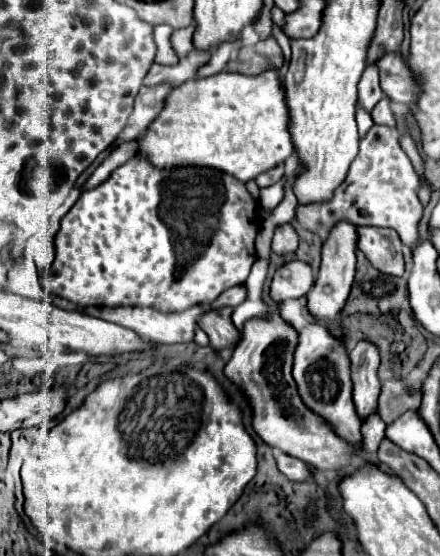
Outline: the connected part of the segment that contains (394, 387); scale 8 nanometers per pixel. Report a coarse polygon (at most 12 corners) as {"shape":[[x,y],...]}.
{"shape":[[399,379],[385,381],[377,409],[391,425],[419,407],[421,391],[407,393]]}

